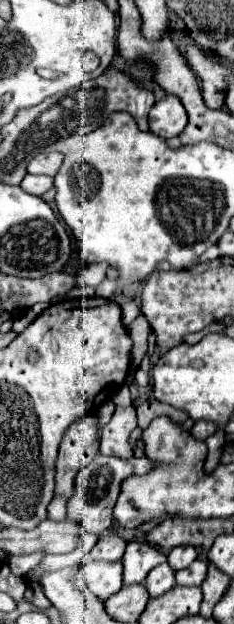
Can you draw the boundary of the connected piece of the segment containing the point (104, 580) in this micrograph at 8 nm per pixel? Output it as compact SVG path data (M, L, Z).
M85 559L81 563L81 571L77 575L79 585L89 589L95 597L105 601L113 593L117 593L123 587L121 579L121 561L115 563L103 563L103 561L91 561Z

